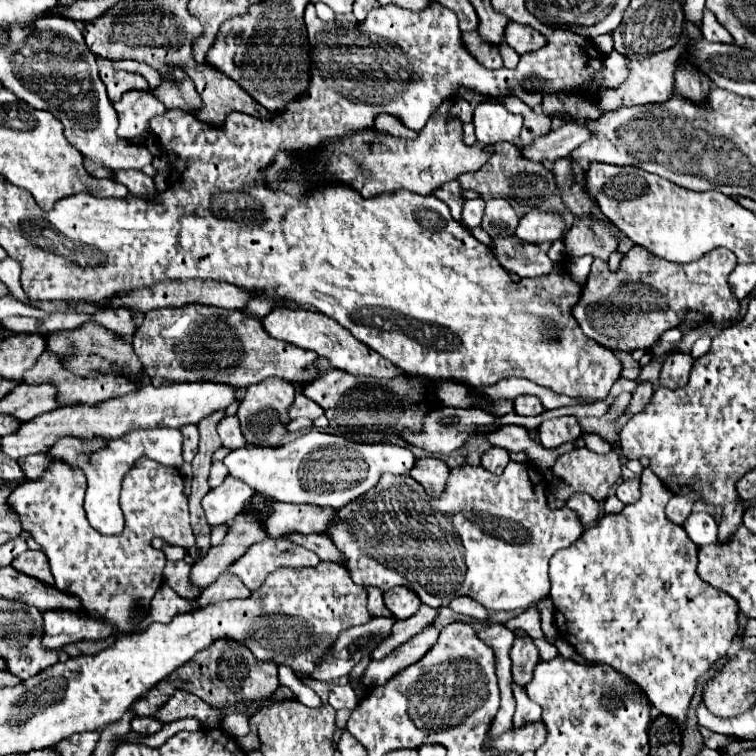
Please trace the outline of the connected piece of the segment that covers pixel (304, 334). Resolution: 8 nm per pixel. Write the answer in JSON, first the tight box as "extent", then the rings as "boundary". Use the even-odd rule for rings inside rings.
{"extent":[263,309,405,379],"boundary":[[[273,309],[267,317],[263,317],[265,331],[281,341],[289,341],[293,345],[301,345],[307,349],[313,349],[321,357],[325,357],[331,367],[347,371],[351,375],[365,375],[365,377],[383,377],[393,379],[397,375],[405,375],[399,367],[395,367],[391,361],[381,357],[377,351],[367,347],[365,343],[357,341],[345,327],[341,327],[331,317],[325,317],[321,313],[313,313],[307,309]]]}

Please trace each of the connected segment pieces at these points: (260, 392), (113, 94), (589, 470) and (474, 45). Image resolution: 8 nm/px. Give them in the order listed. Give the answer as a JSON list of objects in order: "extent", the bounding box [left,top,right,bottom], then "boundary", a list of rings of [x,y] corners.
[{"extent":[237,377,295,447],"boundary":[[[267,377],[261,383],[255,383],[245,389],[241,399],[241,407],[237,417],[241,421],[241,431],[247,439],[247,445],[261,445],[261,447],[277,447],[283,437],[287,435],[289,423],[289,407],[295,401],[295,385],[281,377]]]},{"extent":[99,67,147,103],"boundary":[[[101,67],[99,71],[101,81],[107,87],[107,97],[111,103],[119,101],[123,93],[129,89],[145,89],[147,81],[139,73],[129,73],[129,71],[119,71],[113,67]]]},{"extent":[547,447,621,509],"boundary":[[[583,447],[583,449],[571,451],[571,453],[559,455],[551,471],[559,481],[553,485],[553,493],[547,495],[547,505],[551,509],[561,509],[561,507],[565,507],[567,499],[575,493],[589,493],[595,501],[603,501],[609,493],[609,487],[621,477],[621,461],[615,451],[611,451],[607,455],[597,455],[597,453],[589,451],[587,447]]]},{"extent":[463,33,503,69],"boundary":[[[463,33],[463,43],[469,49],[469,53],[473,53],[473,57],[477,61],[481,61],[481,65],[485,65],[487,69],[501,69],[503,67],[503,59],[499,55],[499,47],[481,39],[479,33]]]}]

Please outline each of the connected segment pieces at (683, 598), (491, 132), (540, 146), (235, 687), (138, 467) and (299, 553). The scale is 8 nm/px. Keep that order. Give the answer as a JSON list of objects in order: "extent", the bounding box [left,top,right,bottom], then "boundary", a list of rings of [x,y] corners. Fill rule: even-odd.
[{"extent":[549,469,739,723],"boundary":[[[643,469],[643,475],[641,475],[641,499],[637,503],[633,503],[633,505],[627,505],[619,515],[605,515],[599,523],[595,523],[593,527],[585,529],[581,533],[581,537],[571,547],[567,547],[563,551],[557,551],[553,555],[553,559],[551,559],[551,565],[549,565],[549,577],[551,577],[551,599],[553,599],[553,605],[555,605],[555,625],[559,627],[559,635],[569,645],[573,645],[575,651],[581,657],[585,657],[587,661],[611,665],[619,673],[627,675],[631,681],[635,681],[645,691],[649,703],[659,713],[665,713],[665,715],[673,717],[677,723],[683,723],[687,707],[689,707],[693,691],[695,691],[697,677],[701,677],[707,669],[711,669],[711,665],[717,659],[721,659],[725,655],[725,651],[729,649],[733,637],[737,635],[737,615],[739,615],[739,609],[737,609],[737,603],[733,599],[725,597],[725,593],[717,593],[711,585],[705,585],[705,581],[701,581],[697,577],[697,549],[699,547],[687,537],[687,533],[685,533],[683,527],[671,523],[665,517],[665,508],[672,496],[671,491],[661,483],[661,479],[651,469]],[[643,561],[653,561],[655,563],[655,569],[653,569],[653,573],[649,573],[647,581],[643,581],[643,573],[641,573],[641,563]],[[663,583],[668,583],[670,587],[665,589]]]},{"extent":[473,101,523,145],"boundary":[[[485,101],[473,111],[473,125],[479,145],[495,145],[499,141],[513,141],[521,133],[523,117],[509,113],[499,101]]]},{"extent":[521,123,589,163],"boundary":[[[565,123],[559,129],[553,129],[545,137],[537,137],[531,145],[521,149],[521,155],[525,159],[537,161],[537,163],[551,163],[561,157],[569,157],[569,153],[589,139],[589,129],[577,123]]]},{"extent":[135,639,279,717],"boundary":[[[217,639],[213,645],[199,651],[191,661],[181,665],[181,669],[175,669],[165,681],[161,681],[161,685],[157,685],[157,689],[149,691],[143,699],[139,699],[135,703],[135,713],[137,717],[155,715],[159,707],[165,705],[167,699],[177,689],[189,691],[213,707],[221,707],[227,701],[237,703],[237,701],[251,701],[253,697],[269,697],[269,693],[273,693],[273,689],[277,687],[279,687],[277,665],[273,661],[259,661],[239,641]]]},{"extent":[9,457,195,649],"boundary":[[[141,457],[135,461],[135,465],[127,471],[121,483],[121,509],[125,513],[125,529],[119,535],[101,535],[97,533],[87,521],[85,509],[83,509],[83,495],[87,489],[87,480],[79,467],[71,467],[69,463],[63,463],[61,459],[55,459],[49,469],[37,479],[37,481],[25,481],[21,483],[9,497],[9,505],[19,513],[21,525],[25,531],[33,533],[33,539],[43,547],[43,553],[47,553],[53,577],[57,581],[57,589],[75,595],[81,599],[81,607],[91,617],[109,621],[97,623],[91,619],[81,619],[75,613],[69,611],[45,611],[45,637],[43,645],[49,649],[61,649],[69,643],[77,643],[83,639],[99,641],[105,637],[115,635],[115,629],[119,633],[135,633],[137,631],[137,611],[147,611],[151,605],[153,595],[163,585],[163,567],[165,567],[165,555],[163,551],[155,549],[151,541],[155,537],[161,537],[173,545],[181,545],[189,549],[195,543],[191,525],[189,525],[189,509],[187,509],[187,497],[183,493],[183,477],[177,469],[161,465],[153,459]]]},{"extent":[229,537,321,591],"boundary":[[[267,537],[261,543],[253,543],[235,563],[229,565],[229,571],[237,575],[245,587],[255,591],[263,585],[265,577],[279,567],[315,567],[319,561],[321,559],[313,551],[301,545],[293,545],[287,539],[273,541]]]}]

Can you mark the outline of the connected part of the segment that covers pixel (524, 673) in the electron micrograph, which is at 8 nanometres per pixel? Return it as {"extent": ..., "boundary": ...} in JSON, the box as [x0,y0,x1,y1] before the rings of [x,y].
{"extent":[509,637,541,687],"boundary":[[[517,637],[509,655],[513,661],[513,681],[517,681],[521,687],[525,687],[533,677],[533,669],[537,665],[537,661],[541,661],[539,649],[531,637]]]}

